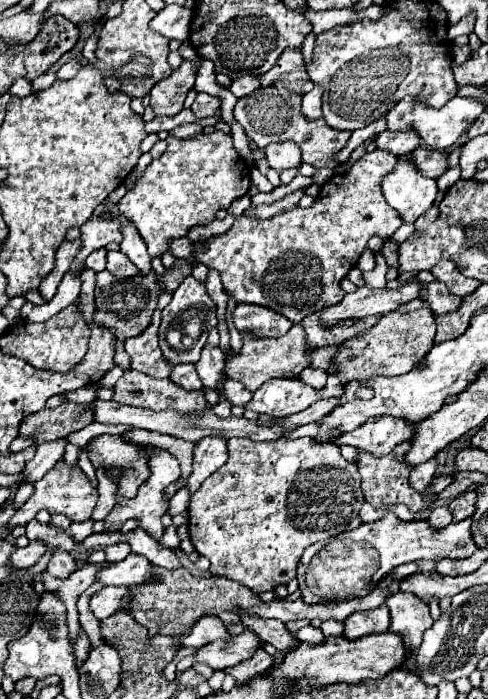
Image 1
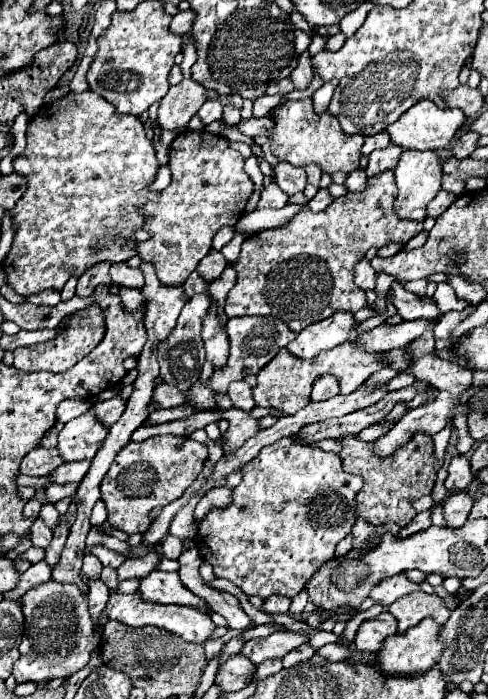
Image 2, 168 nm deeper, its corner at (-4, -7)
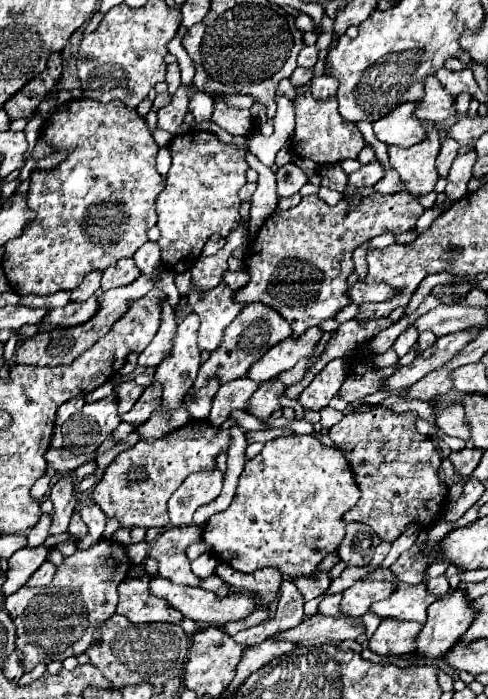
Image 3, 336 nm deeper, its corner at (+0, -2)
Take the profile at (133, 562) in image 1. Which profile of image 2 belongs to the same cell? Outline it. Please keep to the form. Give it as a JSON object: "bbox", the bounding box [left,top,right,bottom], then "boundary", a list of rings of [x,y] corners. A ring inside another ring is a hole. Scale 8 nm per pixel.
{"bbox":[138,571,208,613],"boundary":[[[152,571],[148,577],[140,579],[140,589],[138,591],[150,603],[186,605],[186,607],[194,607],[198,611],[206,611],[208,613],[206,603],[180,583],[178,573]]]}

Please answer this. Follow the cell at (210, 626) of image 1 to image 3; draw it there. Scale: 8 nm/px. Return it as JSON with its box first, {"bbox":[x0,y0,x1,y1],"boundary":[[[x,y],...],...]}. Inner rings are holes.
{"bbox":[118,576,184,624],"boundary":[[[150,576],[124,580],[118,586],[118,614],[124,614],[130,622],[172,622],[180,624],[184,620],[182,612],[172,608],[166,600],[150,596],[148,592],[148,580]]]}

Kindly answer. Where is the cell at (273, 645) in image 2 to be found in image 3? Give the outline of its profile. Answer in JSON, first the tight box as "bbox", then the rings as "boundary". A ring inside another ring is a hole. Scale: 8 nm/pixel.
{"bbox":[268,614,364,644],"boundary":[[[314,614],[306,620],[302,620],[302,624],[278,632],[274,636],[270,636],[268,640],[272,642],[294,642],[294,644],[304,644],[308,640],[314,638],[326,638],[330,642],[340,642],[340,640],[356,640],[360,634],[364,632],[364,624],[354,626],[350,622],[350,618],[332,618],[332,616],[324,616],[324,614]]]}

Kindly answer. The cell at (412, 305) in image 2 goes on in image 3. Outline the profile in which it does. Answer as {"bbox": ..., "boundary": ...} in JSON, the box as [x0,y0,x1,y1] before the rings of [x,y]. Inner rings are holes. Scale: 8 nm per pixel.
{"bbox":[348,282,396,304],"boundary":[[[358,282],[356,286],[348,288],[348,292],[356,304],[386,302],[396,296],[394,288],[390,288],[390,284],[386,284],[386,282]]]}

